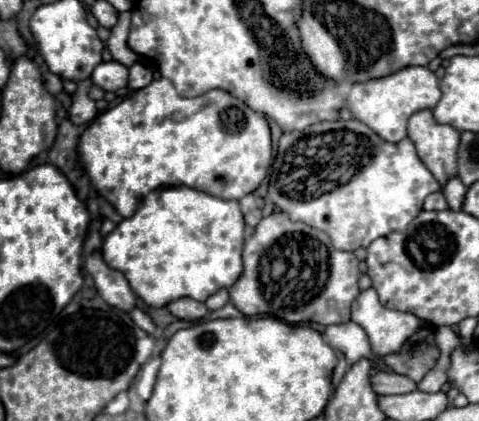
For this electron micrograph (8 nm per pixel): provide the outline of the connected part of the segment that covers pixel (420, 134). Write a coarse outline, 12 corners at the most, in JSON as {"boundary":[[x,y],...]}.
{"boundary":[[415,112],[407,130],[441,188],[457,176],[461,134]]}

